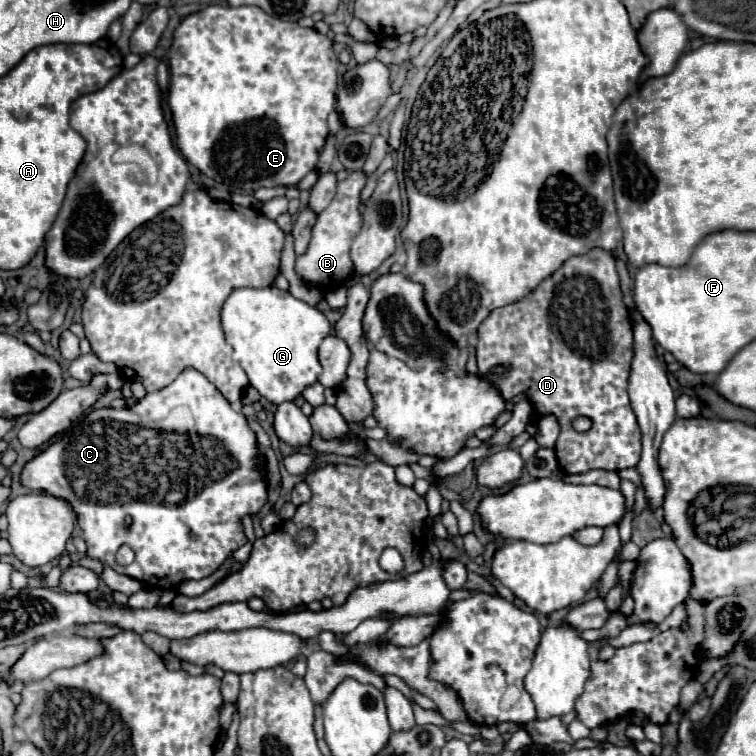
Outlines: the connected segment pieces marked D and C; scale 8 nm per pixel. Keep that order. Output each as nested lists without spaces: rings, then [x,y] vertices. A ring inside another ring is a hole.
[[[594,248],[588,254],[582,256],[572,256],[568,258],[550,278],[542,280],[538,288],[534,288],[524,300],[502,306],[498,310],[494,310],[480,326],[478,330],[478,344],[476,344],[476,362],[478,362],[478,374],[492,384],[502,398],[510,400],[516,394],[526,394],[526,398],[530,400],[530,404],[534,406],[534,416],[542,418],[542,416],[556,416],[558,424],[560,424],[560,436],[556,440],[556,458],[558,464],[562,468],[564,474],[582,474],[582,472],[590,472],[596,468],[602,470],[614,470],[620,472],[624,468],[634,468],[640,462],[640,428],[636,422],[636,416],[632,412],[630,400],[628,400],[628,376],[630,376],[630,364],[634,358],[634,338],[632,338],[632,326],[628,320],[628,310],[622,302],[622,292],[620,292],[620,280],[618,280],[618,272],[616,272],[616,260],[610,252],[602,250],[602,248]],[[496,366],[506,366],[506,372],[494,372]],[[578,416],[586,416],[592,420],[592,428],[588,432],[578,432],[572,428],[574,420]]]
[[[186,368],[176,380],[174,384],[148,394],[146,398],[140,400],[140,404],[136,404],[136,408],[100,408],[100,410],[92,410],[88,416],[84,416],[80,420],[80,426],[70,428],[60,440],[56,440],[54,444],[50,444],[46,450],[42,450],[40,454],[36,454],[32,460],[28,460],[22,468],[20,474],[20,482],[22,486],[30,488],[30,490],[40,490],[48,496],[56,496],[62,498],[66,502],[72,504],[76,516],[78,516],[78,524],[84,532],[84,540],[88,546],[88,556],[94,560],[104,560],[108,566],[112,566],[116,572],[126,574],[130,578],[140,580],[142,584],[150,586],[150,588],[158,588],[158,590],[174,590],[180,582],[184,580],[200,580],[208,574],[212,574],[228,556],[232,550],[236,550],[238,546],[246,544],[246,536],[242,532],[242,516],[246,514],[256,514],[266,502],[268,502],[268,494],[266,494],[266,480],[264,474],[260,470],[256,470],[258,464],[258,448],[256,448],[256,436],[250,430],[246,416],[240,412],[234,412],[232,406],[226,402],[226,398],[214,390],[212,382],[208,382],[208,378],[192,368]],[[132,516],[132,528],[126,530],[124,528],[124,518]],[[122,544],[128,544],[134,552],[136,558],[132,564],[128,566],[118,566],[116,562],[116,552]]]

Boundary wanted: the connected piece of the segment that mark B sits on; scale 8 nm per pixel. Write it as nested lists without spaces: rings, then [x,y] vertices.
[[[360,170],[352,172],[344,182],[338,184],[338,192],[336,192],[334,200],[330,202],[330,206],[318,214],[318,220],[312,228],[310,246],[308,246],[306,254],[296,258],[296,274],[306,284],[312,284],[312,286],[328,292],[328,290],[336,290],[336,288],[344,286],[346,284],[344,280],[348,280],[352,276],[354,268],[352,268],[352,260],[350,260],[350,246],[362,226],[358,206],[360,206],[360,190],[364,188],[364,184],[366,184],[364,172],[360,172]]]

